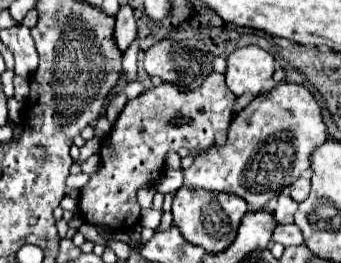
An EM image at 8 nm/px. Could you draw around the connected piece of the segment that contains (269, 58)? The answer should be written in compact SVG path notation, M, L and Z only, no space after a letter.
M250 44L244 48L236 48L228 56L228 68L224 76L228 88L236 96L242 96L244 92L252 92L258 96L272 80L274 70L274 56L268 50Z

